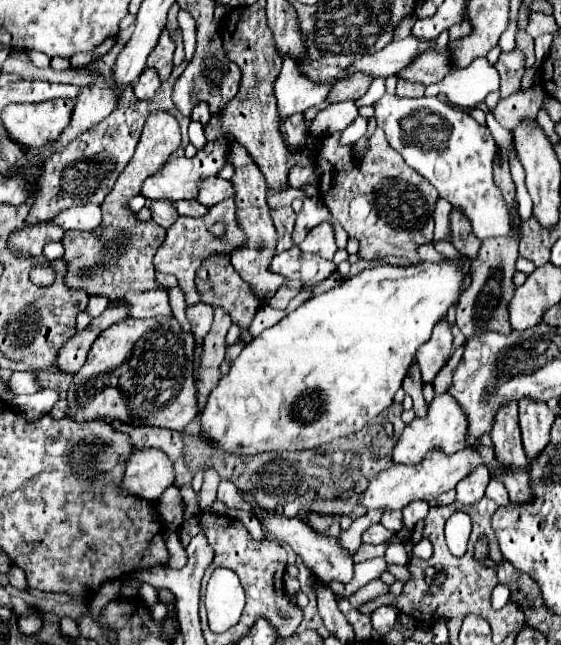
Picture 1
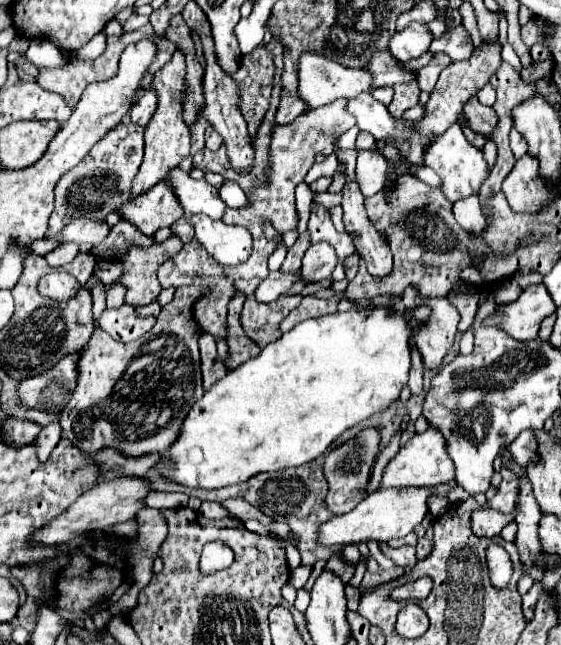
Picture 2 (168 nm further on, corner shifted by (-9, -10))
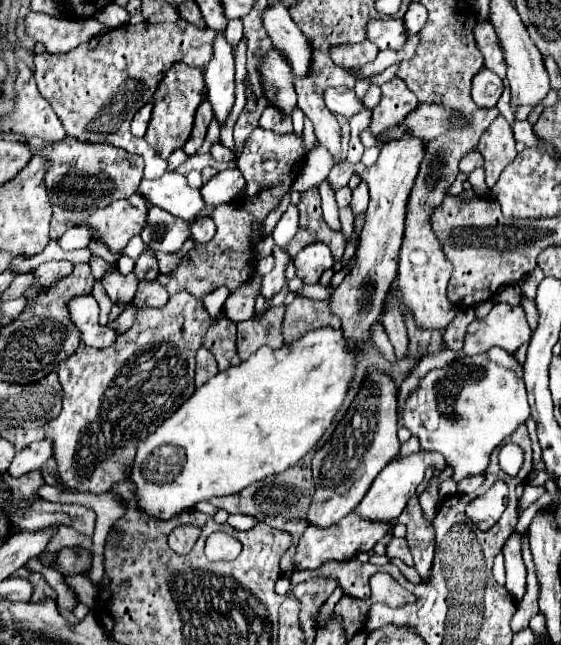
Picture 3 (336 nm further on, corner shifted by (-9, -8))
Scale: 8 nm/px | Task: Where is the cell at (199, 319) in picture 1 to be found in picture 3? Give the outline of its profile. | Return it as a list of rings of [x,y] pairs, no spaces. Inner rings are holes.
[[[202,346],[196,354],[196,386],[206,384],[206,380],[210,380],[216,374],[218,374],[218,364],[216,364],[212,352]]]

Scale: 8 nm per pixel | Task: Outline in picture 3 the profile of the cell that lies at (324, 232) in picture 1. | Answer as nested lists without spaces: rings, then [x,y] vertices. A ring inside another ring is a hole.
[[[314,242],[314,244],[306,246],[306,248],[302,248],[294,256],[296,274],[306,284],[318,284],[324,270],[332,268],[332,264],[334,264],[334,258],[330,254],[330,248],[326,244],[322,244],[322,242]]]

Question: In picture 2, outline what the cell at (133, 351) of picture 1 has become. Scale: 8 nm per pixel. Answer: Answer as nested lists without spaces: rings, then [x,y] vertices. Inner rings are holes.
[[[198,286],[178,288],[174,300],[162,308],[156,324],[150,332],[130,344],[116,342],[100,328],[94,330],[90,342],[82,348],[78,358],[78,382],[74,394],[66,408],[60,412],[62,438],[70,440],[82,450],[82,454],[96,454],[104,448],[114,448],[122,456],[138,458],[146,454],[164,454],[178,436],[178,430],[190,410],[190,406],[202,398],[202,374],[200,374],[200,354],[198,338],[202,334],[195,322],[193,304],[198,296],[208,292]]]

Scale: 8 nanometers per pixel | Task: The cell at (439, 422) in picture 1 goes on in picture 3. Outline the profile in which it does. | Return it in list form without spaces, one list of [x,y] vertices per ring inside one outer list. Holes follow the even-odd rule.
[[[418,450],[416,454],[410,454],[410,456],[396,456],[376,476],[376,480],[370,486],[370,492],[366,492],[362,504],[358,504],[356,512],[370,520],[396,520],[400,516],[400,512],[406,508],[408,500],[416,494],[418,486],[424,482],[426,472],[430,468],[434,470],[434,474],[442,474],[446,470],[444,456],[438,452],[426,452],[426,450]]]

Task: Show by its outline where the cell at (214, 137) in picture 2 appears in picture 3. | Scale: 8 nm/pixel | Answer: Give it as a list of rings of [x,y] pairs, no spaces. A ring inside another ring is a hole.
[[[214,142],[210,148],[210,154],[214,156],[214,160],[232,160],[234,152],[230,148],[226,148],[222,142]]]

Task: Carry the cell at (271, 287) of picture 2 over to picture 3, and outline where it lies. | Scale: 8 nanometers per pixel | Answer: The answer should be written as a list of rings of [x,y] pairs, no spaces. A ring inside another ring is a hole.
[[[254,278],[254,280],[248,280],[246,284],[242,284],[242,288],[238,288],[238,292],[232,292],[232,296],[228,296],[228,300],[224,302],[224,316],[234,322],[252,318],[256,314],[254,302],[256,302],[256,296],[260,294],[260,290],[262,290],[260,278]]]

